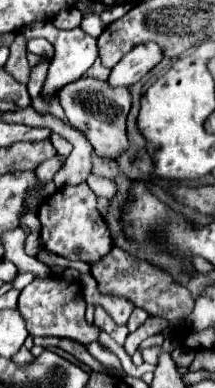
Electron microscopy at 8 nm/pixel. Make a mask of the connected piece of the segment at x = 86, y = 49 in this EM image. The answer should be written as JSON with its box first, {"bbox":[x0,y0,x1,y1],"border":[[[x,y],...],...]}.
{"bbox":[22,21,97,102],"border":[[[37,21],[25,27],[22,33],[27,40],[43,36],[43,38],[47,38],[53,44],[55,53],[49,64],[49,72],[47,72],[43,90],[41,90],[41,96],[43,96],[45,102],[53,100],[63,86],[67,86],[67,84],[79,80],[81,76],[85,76],[85,72],[91,68],[91,64],[97,58],[97,40],[93,36],[85,34],[81,28],[59,30],[59,28],[53,26],[51,21]]]}

